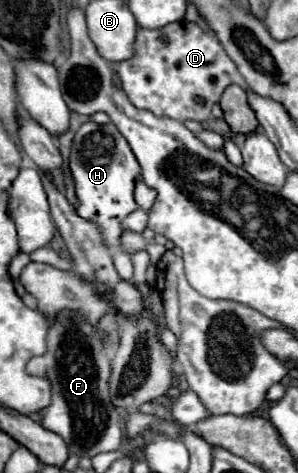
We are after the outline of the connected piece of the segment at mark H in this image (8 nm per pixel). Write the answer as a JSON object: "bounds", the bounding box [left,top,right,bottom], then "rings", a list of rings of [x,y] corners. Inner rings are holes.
{"bounds":[68,120,140,248],"rings":[[[88,120],[74,136],[68,168],[76,186],[78,216],[94,222],[100,228],[102,240],[108,248],[120,248],[122,220],[138,208],[138,204],[134,202],[134,182],[140,174],[140,166],[136,164],[128,142],[124,140],[124,136],[120,136],[114,124],[100,126]]]}

